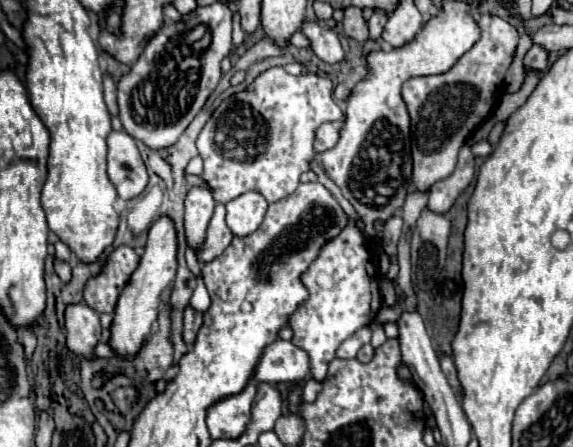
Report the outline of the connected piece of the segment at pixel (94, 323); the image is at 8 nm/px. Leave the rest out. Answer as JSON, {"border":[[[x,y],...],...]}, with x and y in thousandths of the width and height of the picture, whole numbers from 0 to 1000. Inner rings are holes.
{"border":[[[145,678],[120,682],[113,696],[113,736],[117,776],[138,799],[166,803],[166,776],[176,758],[173,700]]]}

